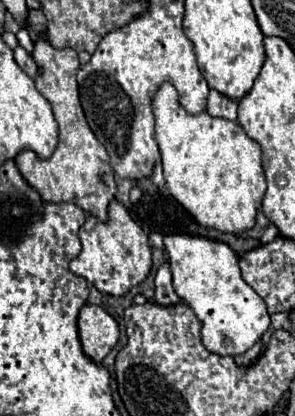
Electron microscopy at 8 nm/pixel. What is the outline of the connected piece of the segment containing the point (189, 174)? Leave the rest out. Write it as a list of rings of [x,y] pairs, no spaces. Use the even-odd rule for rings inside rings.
[[[163,83],[161,89],[153,97],[153,113],[155,113],[155,139],[161,149],[163,175],[167,181],[169,193],[191,213],[191,217],[207,229],[215,229],[221,233],[239,235],[255,227],[257,207],[261,207],[265,195],[265,175],[261,167],[261,149],[255,141],[251,141],[239,123],[211,117],[207,111],[201,115],[187,115],[179,105],[177,91],[169,83]]]

